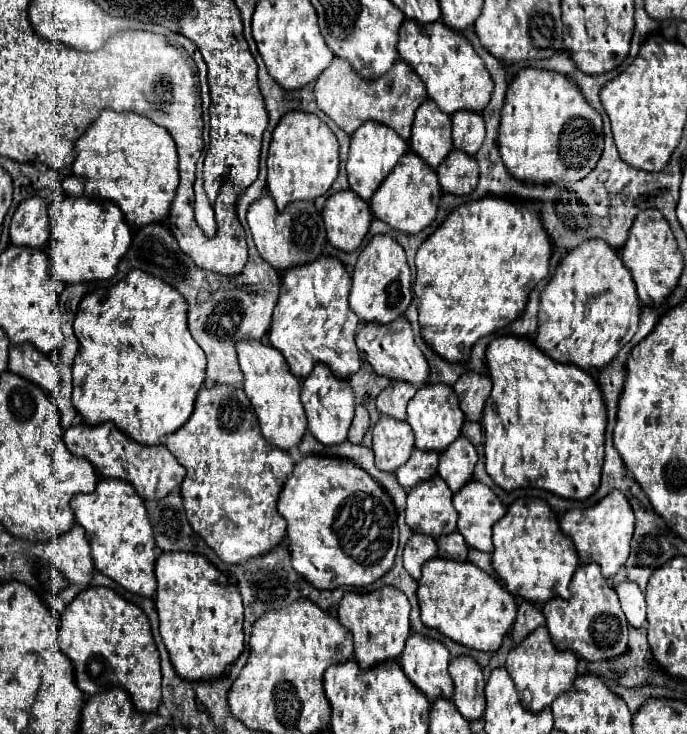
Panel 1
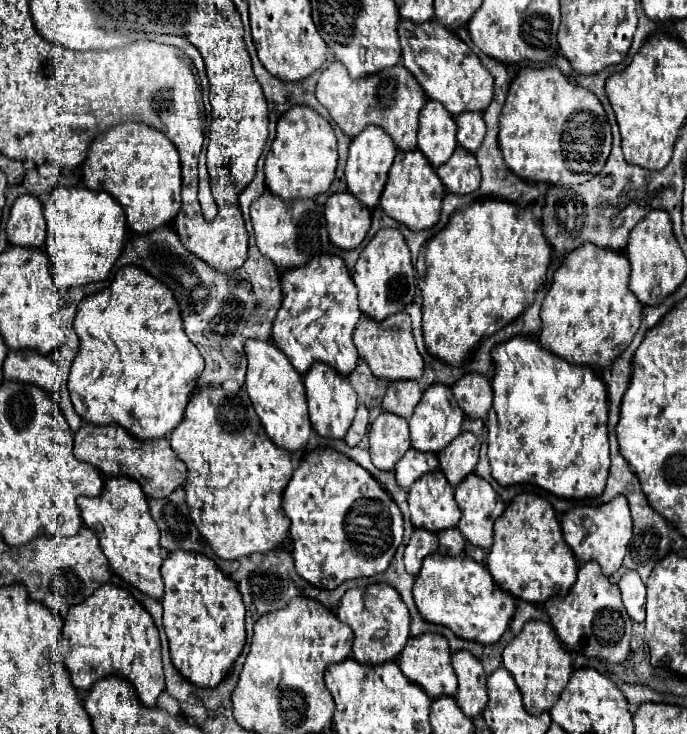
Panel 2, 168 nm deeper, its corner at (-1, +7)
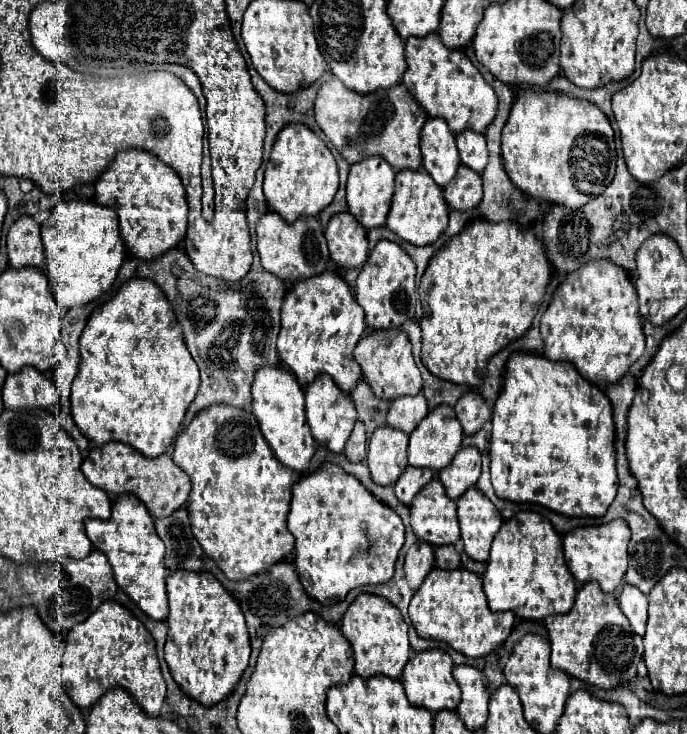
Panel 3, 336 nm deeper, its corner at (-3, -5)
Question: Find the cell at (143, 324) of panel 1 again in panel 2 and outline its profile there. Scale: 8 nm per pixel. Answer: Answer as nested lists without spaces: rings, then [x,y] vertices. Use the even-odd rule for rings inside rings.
[[[124,266],[124,268],[118,270],[118,276],[114,278],[114,282],[108,288],[104,288],[102,292],[86,296],[78,304],[78,312],[76,312],[76,320],[74,320],[74,330],[76,330],[78,338],[80,338],[80,348],[78,348],[78,354],[76,354],[74,362],[72,362],[72,370],[70,370],[68,378],[68,391],[70,398],[72,398],[72,404],[74,404],[76,412],[80,414],[80,418],[84,422],[90,422],[90,424],[110,424],[110,422],[116,422],[116,424],[124,426],[128,432],[132,432],[136,438],[140,438],[140,440],[152,440],[152,438],[168,436],[180,424],[180,420],[184,418],[184,410],[186,410],[188,398],[194,392],[196,382],[198,382],[198,378],[200,378],[200,374],[204,370],[204,358],[202,358],[200,350],[190,342],[190,338],[184,332],[182,314],[180,314],[180,308],[176,304],[174,294],[170,292],[170,288],[164,282],[156,280],[146,270],[138,268],[138,266]]]

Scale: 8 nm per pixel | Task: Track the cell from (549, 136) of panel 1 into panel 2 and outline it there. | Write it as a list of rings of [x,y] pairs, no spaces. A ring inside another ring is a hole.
[[[522,68],[500,114],[498,146],[506,166],[520,178],[550,184],[582,184],[596,176],[612,148],[610,124],[596,98],[558,68]]]

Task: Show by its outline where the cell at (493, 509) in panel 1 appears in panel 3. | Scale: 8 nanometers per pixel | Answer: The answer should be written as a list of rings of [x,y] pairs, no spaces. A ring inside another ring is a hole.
[[[468,488],[456,504],[464,552],[472,560],[486,562],[492,538],[502,526],[502,514],[478,488]]]

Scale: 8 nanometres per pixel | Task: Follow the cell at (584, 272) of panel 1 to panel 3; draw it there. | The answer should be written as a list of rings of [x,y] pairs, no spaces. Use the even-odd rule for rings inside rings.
[[[592,260],[568,274],[542,314],[540,332],[548,360],[572,362],[594,384],[616,384],[644,352],[644,332],[634,284],[612,260]]]

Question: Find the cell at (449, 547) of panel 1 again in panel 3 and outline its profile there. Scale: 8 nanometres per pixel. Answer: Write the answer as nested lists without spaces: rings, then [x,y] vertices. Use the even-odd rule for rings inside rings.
[[[438,546],[436,548],[436,568],[442,570],[454,570],[460,568],[460,554],[454,546]]]

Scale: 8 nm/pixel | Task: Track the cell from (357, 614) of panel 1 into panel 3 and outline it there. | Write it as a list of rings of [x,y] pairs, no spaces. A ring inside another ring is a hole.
[[[360,594],[346,610],[340,626],[342,634],[354,650],[354,672],[362,678],[372,678],[378,674],[390,676],[394,680],[402,678],[402,670],[410,660],[408,626],[394,604],[376,594]]]

